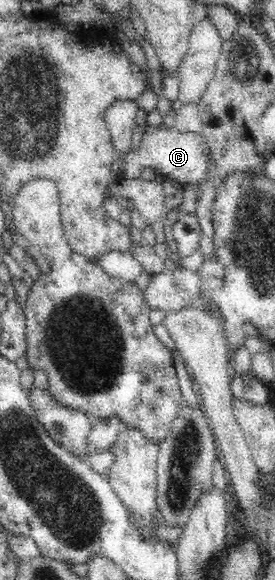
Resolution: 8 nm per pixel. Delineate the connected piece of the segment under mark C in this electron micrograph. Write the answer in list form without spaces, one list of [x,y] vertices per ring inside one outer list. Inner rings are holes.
[[[148,125],[144,129],[139,148],[135,152],[123,155],[122,178],[138,179],[141,177],[142,167],[149,167],[160,175],[160,178],[174,180],[182,187],[186,183],[198,184],[205,179],[206,175],[204,147],[207,147],[207,140],[204,139],[201,132],[180,133],[174,127],[167,129]]]

